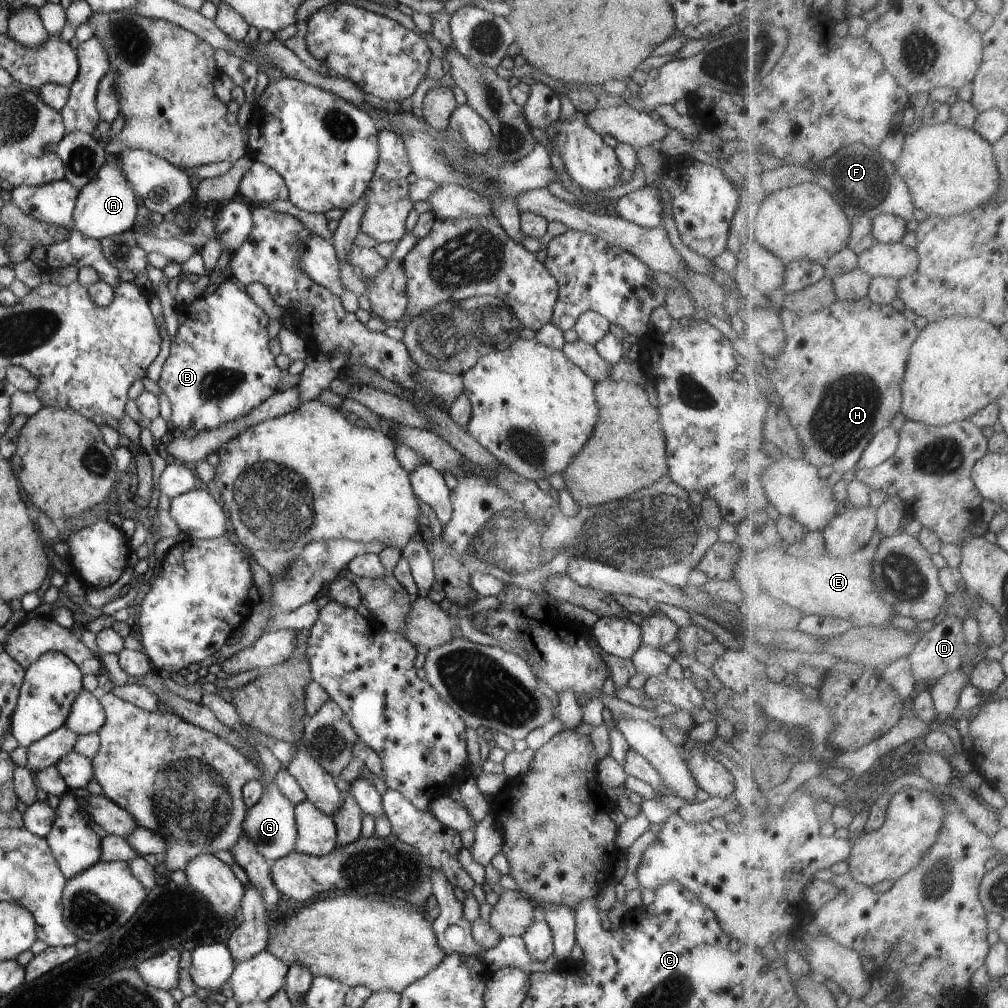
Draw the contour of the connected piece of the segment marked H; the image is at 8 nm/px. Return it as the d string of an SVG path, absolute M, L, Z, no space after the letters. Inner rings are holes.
M869 296L859 301L843 301L840 299L832 306L826 307L816 314L803 317L788 308L783 307L781 312L783 321L788 333L788 344L786 350L774 359L778 365L778 370L772 374L772 380L776 380L778 392L784 396L786 400L786 410L792 419L792 422L797 426L798 432L802 437L805 449L807 450L806 460L810 461L819 469L822 467L834 467L837 472L844 474L848 470L854 471L857 469L858 463L864 456L866 449L873 443L874 437L888 428L894 418L903 410L903 402L905 399L905 392L903 384L905 383L905 376L909 367L909 362L912 356L914 344L920 338L921 331L918 326L909 320L900 310L896 310L892 305L881 305L877 301L873 301Z

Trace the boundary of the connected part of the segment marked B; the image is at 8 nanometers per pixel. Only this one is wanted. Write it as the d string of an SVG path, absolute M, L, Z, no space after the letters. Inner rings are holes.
M225 278L210 295L195 297L189 304L176 304L177 335L170 339L170 354L162 367L157 383L170 401L171 426L177 433L192 428L197 433L220 428L220 425L249 415L259 404L277 391L282 372L274 362L268 344L269 316L260 308L236 280Z

